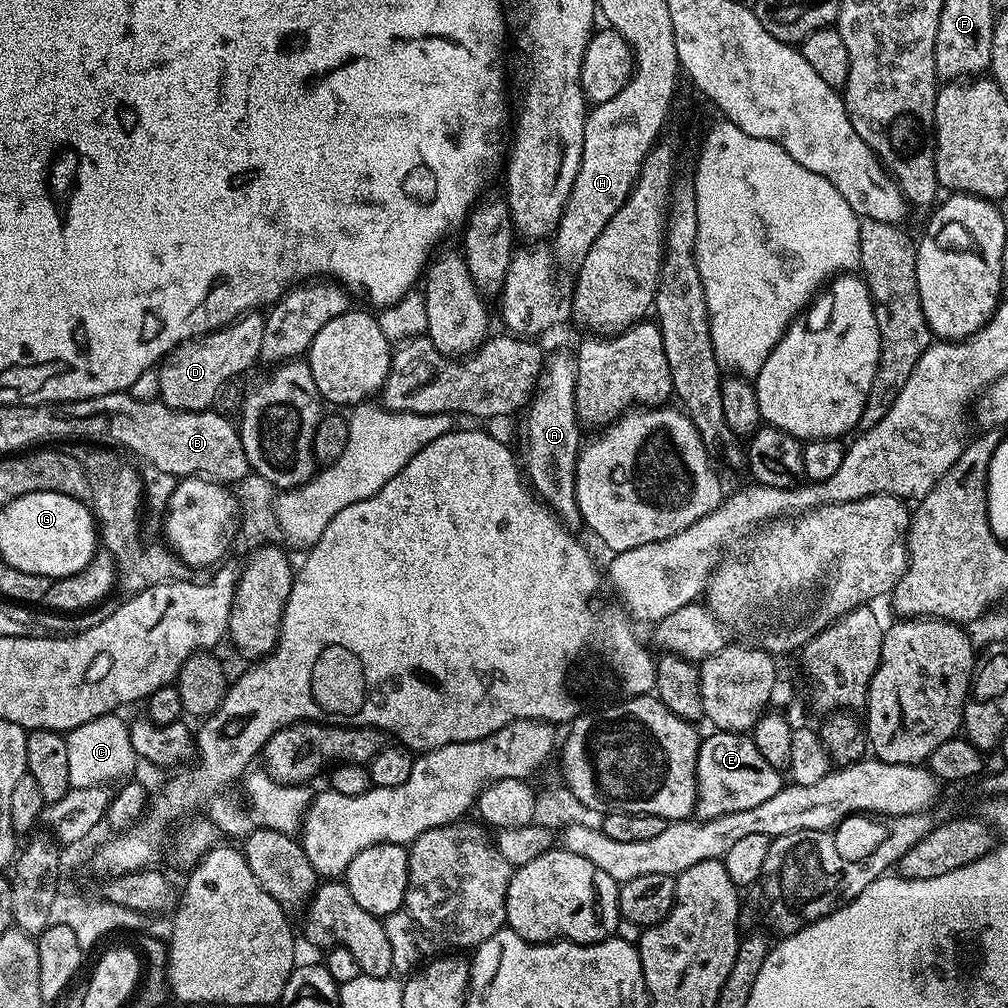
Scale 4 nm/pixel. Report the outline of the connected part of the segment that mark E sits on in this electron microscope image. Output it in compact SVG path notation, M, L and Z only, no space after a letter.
M712 730L709 733L709 736L705 735L701 739L698 750L695 819L709 820L718 818L722 814L734 814L734 810L750 810L754 806L760 805L761 802L766 802L766 798L774 798L774 794L778 794L778 790L784 787L786 780L781 769L770 766L770 762L766 762L766 758L762 758L751 735L719 730Z

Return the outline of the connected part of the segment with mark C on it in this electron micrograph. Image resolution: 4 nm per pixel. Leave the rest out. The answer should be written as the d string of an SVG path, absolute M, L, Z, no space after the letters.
M120 714L94 718L64 736L66 755L70 765L70 782L73 788L94 786L97 782L123 781L132 772L138 757L130 740L129 721Z

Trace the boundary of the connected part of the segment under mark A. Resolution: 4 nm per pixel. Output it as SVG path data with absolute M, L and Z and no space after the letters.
M571 351L556 352L545 363L543 372L540 373L534 395L527 405L526 428L528 440L526 442L526 456L522 458L526 465L526 476L537 496L565 522L579 521L581 519L578 498L576 497L576 460L580 456L582 439L580 440L580 428L582 421L576 415L576 357Z

